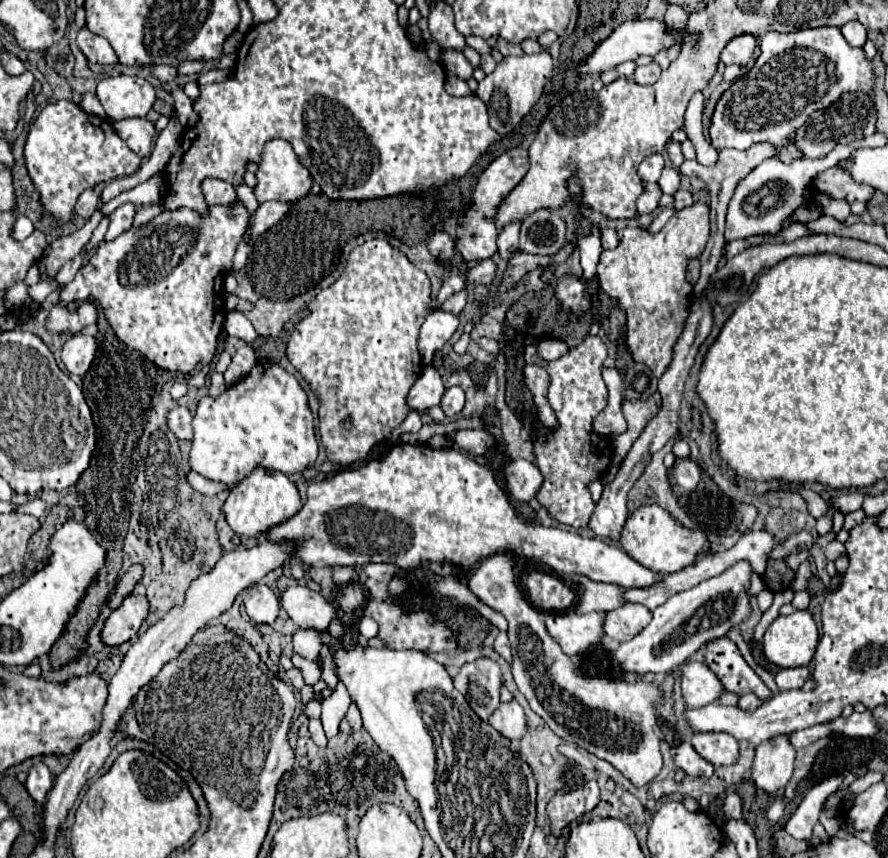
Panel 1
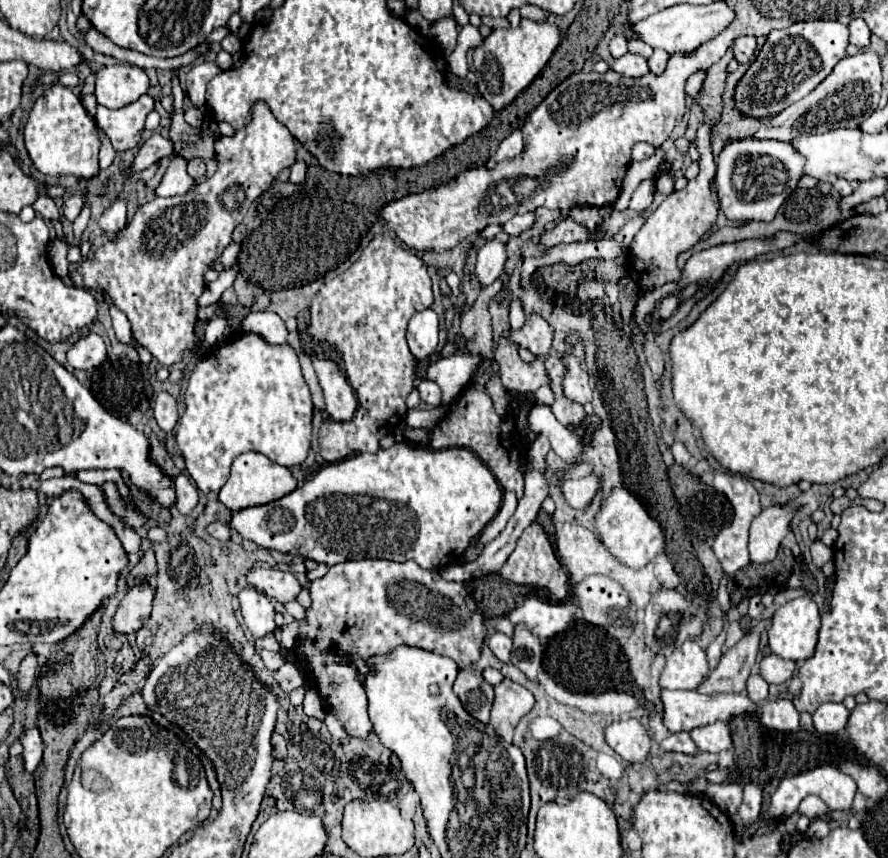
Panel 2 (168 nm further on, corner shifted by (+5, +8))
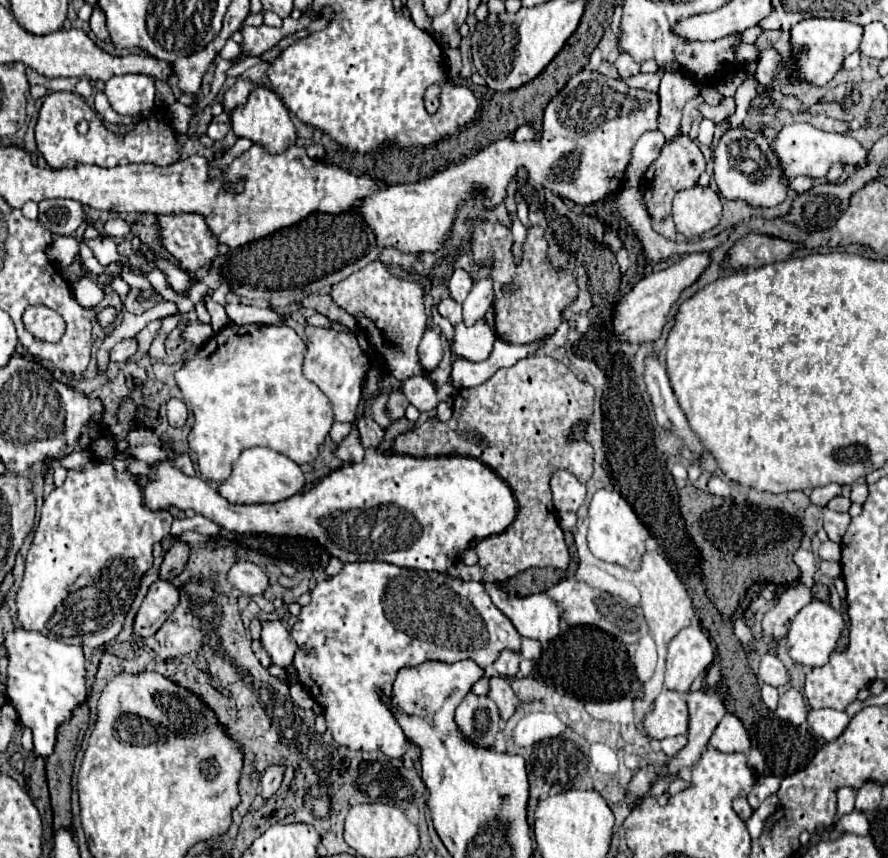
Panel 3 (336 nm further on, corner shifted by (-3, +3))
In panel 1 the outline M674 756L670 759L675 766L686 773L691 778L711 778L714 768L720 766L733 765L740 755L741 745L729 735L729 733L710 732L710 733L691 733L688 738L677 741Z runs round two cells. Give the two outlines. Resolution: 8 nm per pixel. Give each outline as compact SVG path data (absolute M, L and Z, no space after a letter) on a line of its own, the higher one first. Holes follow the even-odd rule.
M691 733L688 739L695 751L714 765L714 768L733 765L742 749L737 739L729 733Z
M688 738L677 741L676 750L674 756L670 759L675 766L686 773L691 778L711 778L714 773L714 765L711 765L709 761L703 759L697 751L695 751L693 745Z

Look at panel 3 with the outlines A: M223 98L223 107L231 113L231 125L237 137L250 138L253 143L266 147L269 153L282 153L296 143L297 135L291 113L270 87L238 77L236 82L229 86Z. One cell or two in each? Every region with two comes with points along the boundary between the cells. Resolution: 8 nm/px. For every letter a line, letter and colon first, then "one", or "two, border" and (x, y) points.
A: two, border (255, 84), (246, 94), (244, 101), (231, 113)

